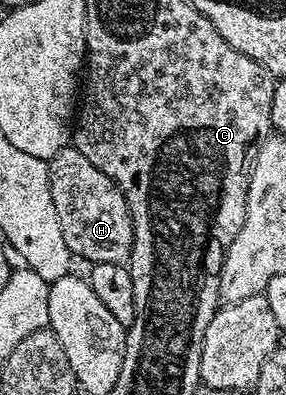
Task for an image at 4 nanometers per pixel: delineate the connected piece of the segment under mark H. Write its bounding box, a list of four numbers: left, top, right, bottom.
[49,147,133,265]

